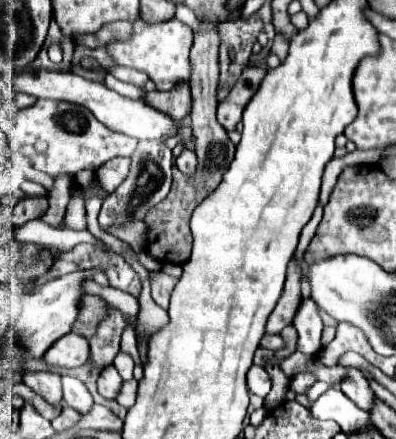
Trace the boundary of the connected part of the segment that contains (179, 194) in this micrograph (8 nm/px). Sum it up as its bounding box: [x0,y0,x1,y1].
[145,18,235,264]

